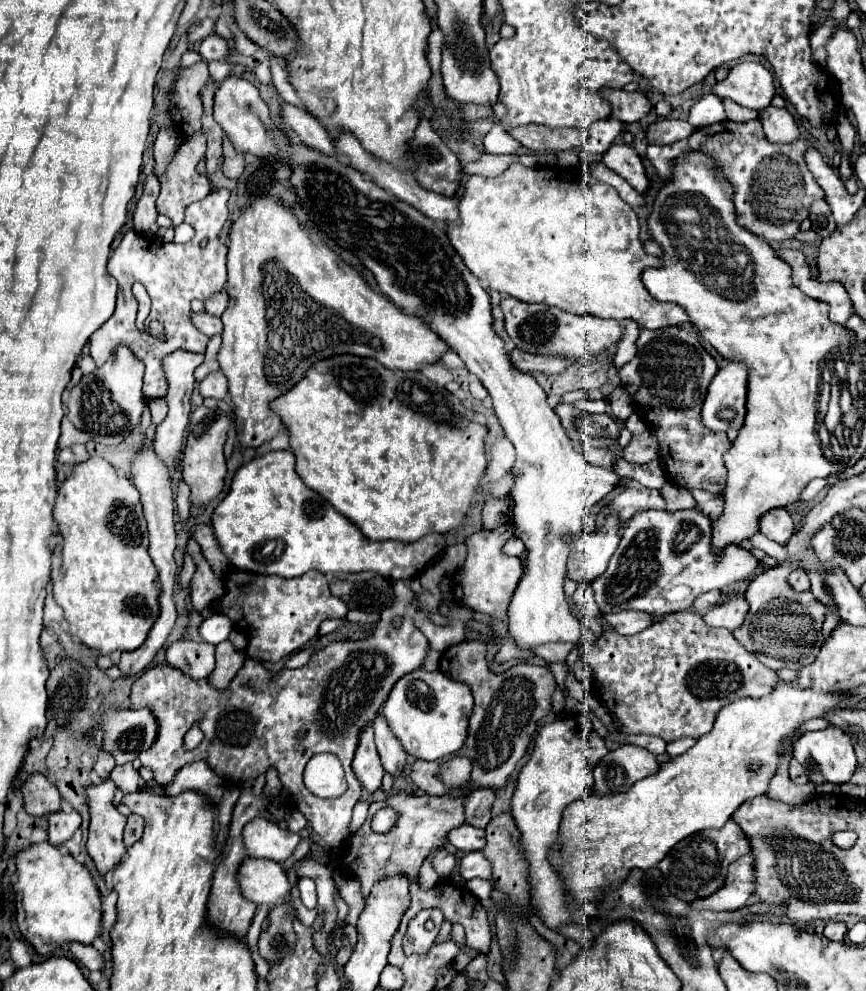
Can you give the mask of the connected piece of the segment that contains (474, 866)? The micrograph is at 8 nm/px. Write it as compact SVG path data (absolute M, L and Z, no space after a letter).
M468 852L468 854L464 854L462 860L460 860L458 872L460 872L460 876L464 880L472 880L472 878L492 880L490 862L486 860L486 856L482 852Z

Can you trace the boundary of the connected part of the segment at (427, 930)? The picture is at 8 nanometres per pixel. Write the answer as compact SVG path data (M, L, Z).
M422 910L410 924L408 924L408 934L404 938L406 946L410 946L410 952L428 952L434 938L440 932L440 926L444 922L444 914L440 910Z

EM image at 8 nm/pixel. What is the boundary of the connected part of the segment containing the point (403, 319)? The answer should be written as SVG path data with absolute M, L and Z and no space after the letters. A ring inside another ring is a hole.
M258 196L258 198L250 200L242 208L238 220L232 222L228 238L230 238L230 244L228 244L228 262L226 262L226 266L228 266L228 308L222 314L224 332L222 332L222 348L218 352L218 362L220 362L222 372L228 378L228 390L230 390L230 398L232 398L232 404L234 404L236 434L238 434L240 444L256 448L256 446L260 446L262 442L270 440L276 434L276 430L282 424L282 420L272 410L272 402L278 396L286 394L290 388L294 388L294 384L298 384L306 376L306 372L314 364L318 364L320 360L326 360L326 358L332 358L332 356L338 356L338 354L354 354L354 356L362 356L362 358L374 358L374 360L378 360L380 364L384 364L386 368L392 368L392 370L418 370L424 364L432 364L432 362L440 360L442 352L448 350L448 346L444 344L444 340L440 340L438 336L434 336L434 332L430 332L430 328L426 328L426 324L422 324L422 320L404 314L386 296L376 294L374 290L370 290L370 286L366 284L366 280L352 266L348 266L324 240L320 240L320 236L318 236L316 230L300 224L298 218L296 218L296 214L290 210L290 206L282 204L278 198L274 198L274 196Z

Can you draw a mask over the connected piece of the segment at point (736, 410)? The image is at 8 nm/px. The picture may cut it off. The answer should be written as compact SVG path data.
M738 362L722 366L710 382L702 422L710 430L740 430L746 414L746 368Z

